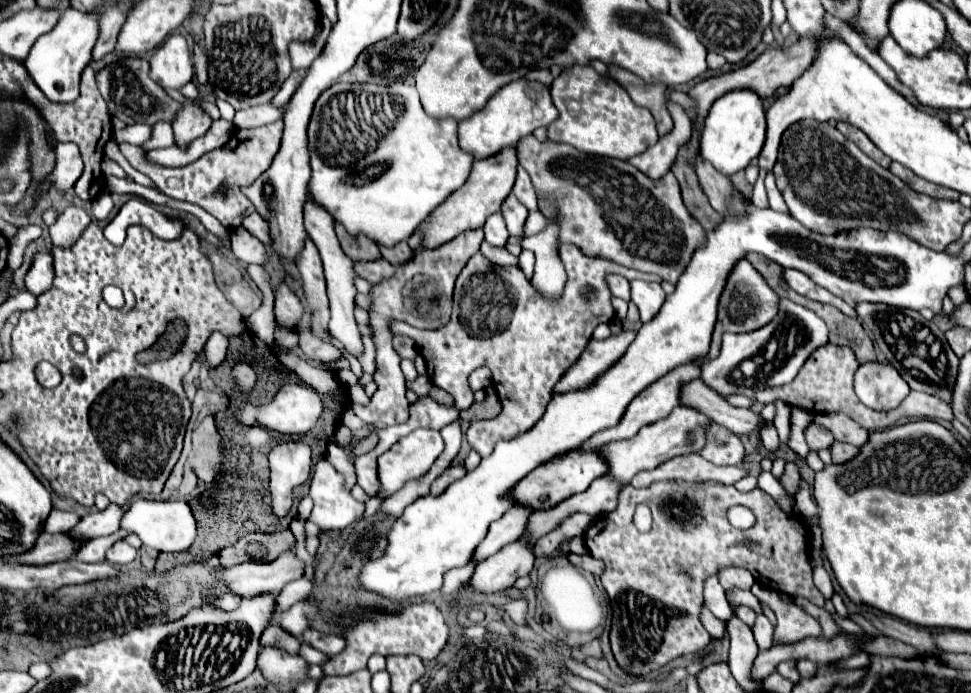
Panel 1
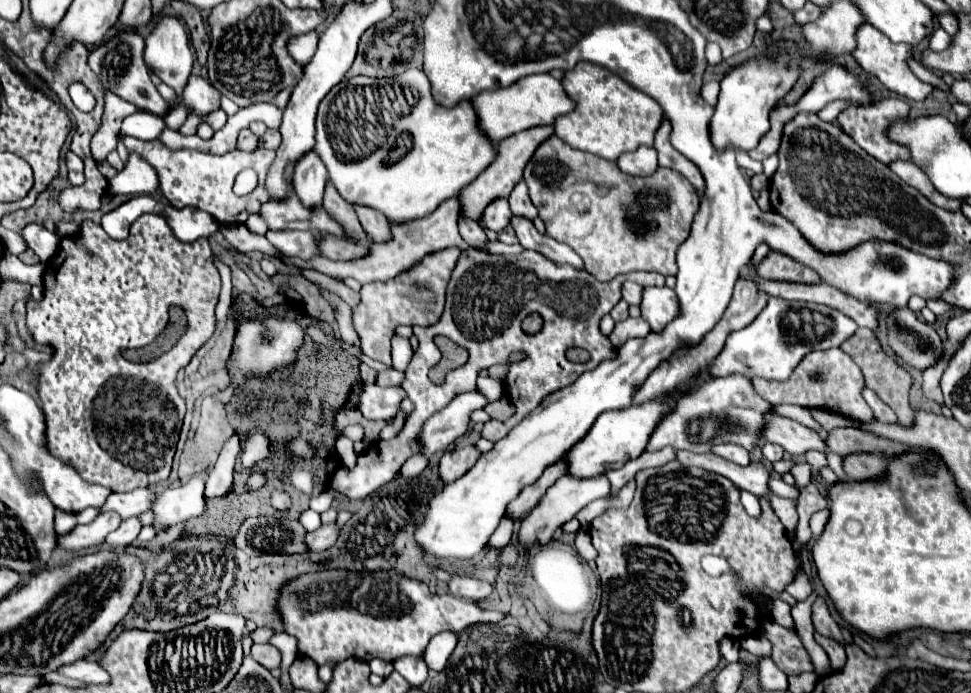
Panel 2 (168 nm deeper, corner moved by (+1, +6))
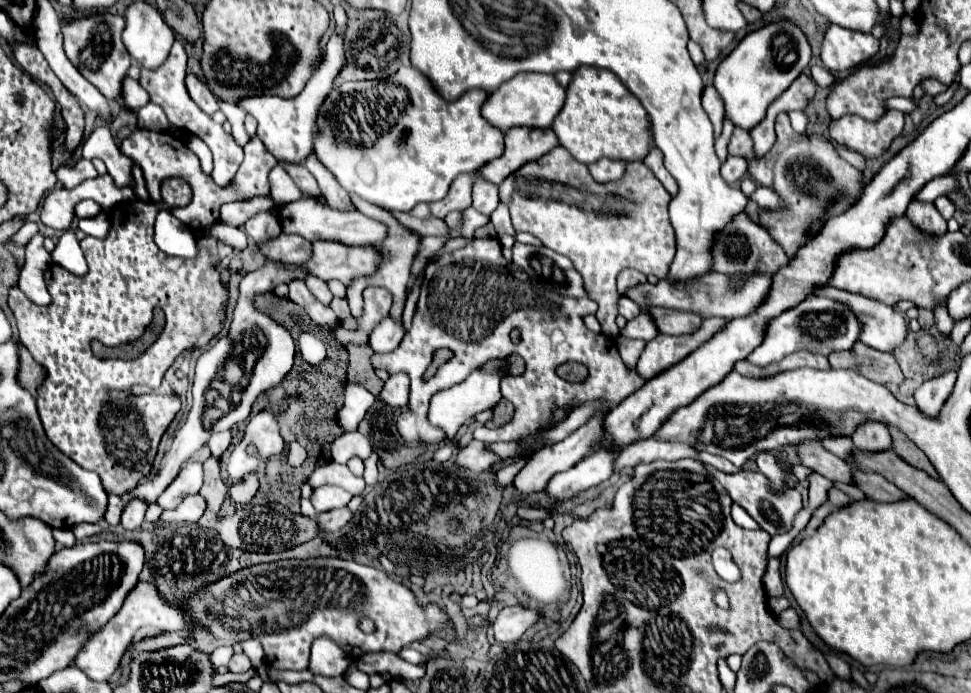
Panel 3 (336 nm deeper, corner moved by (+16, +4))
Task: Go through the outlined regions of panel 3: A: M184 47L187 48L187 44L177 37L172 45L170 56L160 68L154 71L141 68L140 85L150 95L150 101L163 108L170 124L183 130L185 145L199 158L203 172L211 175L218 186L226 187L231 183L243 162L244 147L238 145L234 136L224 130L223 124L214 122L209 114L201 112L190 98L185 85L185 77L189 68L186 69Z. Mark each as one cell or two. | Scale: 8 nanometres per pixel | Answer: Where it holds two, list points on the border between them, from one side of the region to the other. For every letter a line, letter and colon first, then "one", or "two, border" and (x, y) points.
A: two, border (184, 134), (195, 134), (207, 145), (212, 155), (211, 174)

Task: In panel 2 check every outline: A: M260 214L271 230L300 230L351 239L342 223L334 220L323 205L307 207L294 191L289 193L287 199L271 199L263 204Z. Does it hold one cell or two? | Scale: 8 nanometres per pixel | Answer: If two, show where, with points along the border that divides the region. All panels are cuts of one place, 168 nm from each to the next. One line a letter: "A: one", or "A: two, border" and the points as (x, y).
A: one

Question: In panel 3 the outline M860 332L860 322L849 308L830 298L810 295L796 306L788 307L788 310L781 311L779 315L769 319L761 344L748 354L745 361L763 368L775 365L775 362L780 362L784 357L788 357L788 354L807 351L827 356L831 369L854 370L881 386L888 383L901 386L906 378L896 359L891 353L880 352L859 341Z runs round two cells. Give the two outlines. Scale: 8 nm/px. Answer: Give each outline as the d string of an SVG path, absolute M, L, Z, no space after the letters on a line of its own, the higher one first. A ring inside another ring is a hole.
M810 295L809 298L797 303L788 310L769 319L763 333L761 344L752 350L745 361L760 368L775 365L788 354L798 351L827 356L831 352L849 350L856 341L859 341L861 332L860 322L852 311L830 298Z
M856 341L849 350L831 352L828 361L831 369L854 370L881 386L892 383L899 387L906 380L901 366L891 353L880 352L861 341Z

